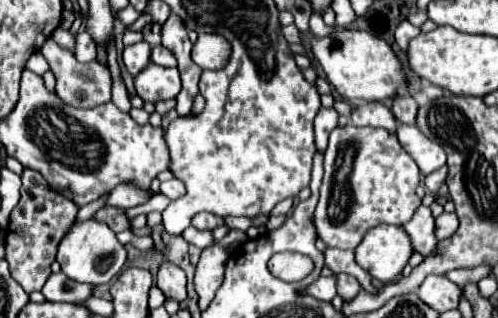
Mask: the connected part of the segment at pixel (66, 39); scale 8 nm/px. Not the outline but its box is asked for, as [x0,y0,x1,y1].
[52,27,74,52]

